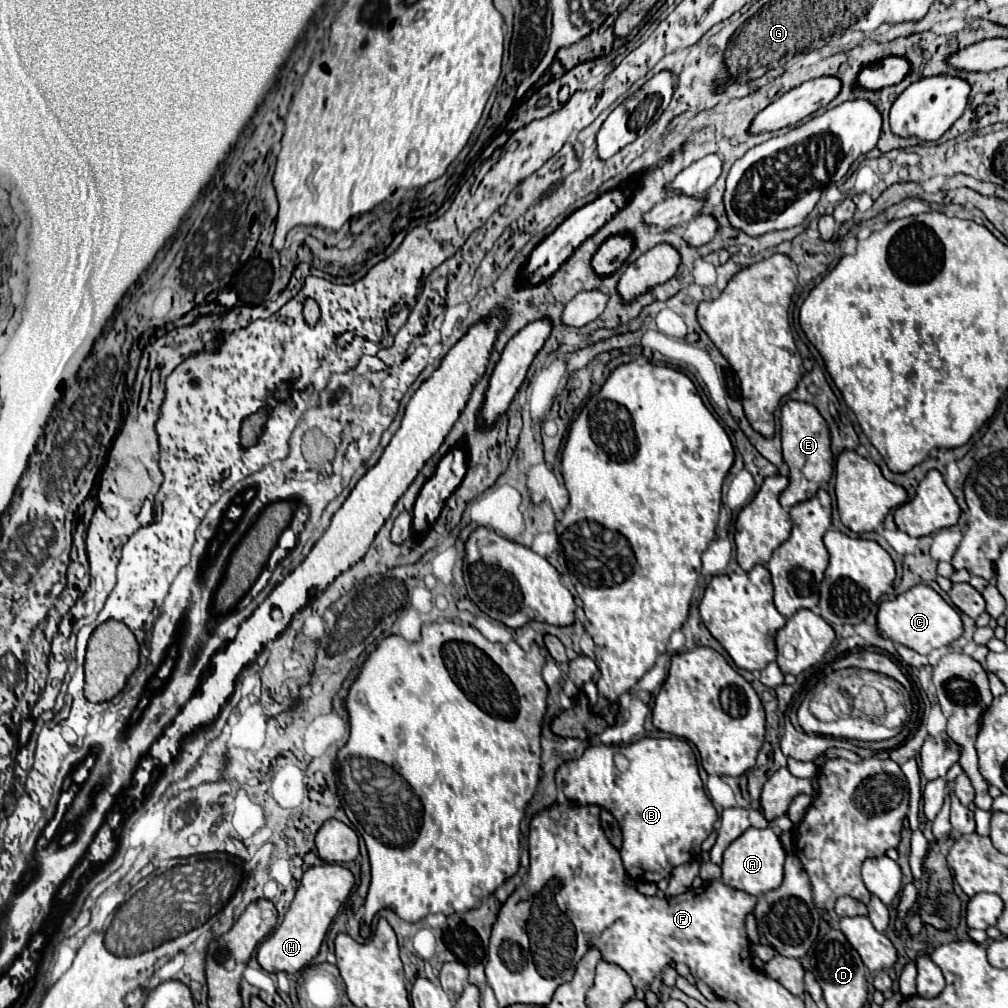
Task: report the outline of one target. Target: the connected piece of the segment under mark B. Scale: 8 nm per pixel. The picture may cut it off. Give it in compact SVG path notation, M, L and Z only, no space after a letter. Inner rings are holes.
M644 737L630 745L594 745L588 747L582 757L562 763L556 771L556 783L564 791L564 795L572 801L578 801L580 805L600 805L608 809L616 821L622 827L622 861L626 867L626 873L634 881L650 881L658 883L666 877L670 877L672 869L692 861L702 841L712 833L712 825L716 821L716 811L712 801L706 797L702 779L698 775L698 765L694 751L690 749L688 741L684 739L650 739ZM624 753L628 759L628 769L620 771L614 765L614 755Z

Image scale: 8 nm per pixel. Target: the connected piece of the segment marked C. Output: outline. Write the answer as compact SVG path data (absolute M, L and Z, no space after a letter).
M916 585L902 595L880 603L878 607L878 633L890 641L906 645L920 655L928 655L932 649L950 645L962 635L962 621L956 609L952 609L932 587Z

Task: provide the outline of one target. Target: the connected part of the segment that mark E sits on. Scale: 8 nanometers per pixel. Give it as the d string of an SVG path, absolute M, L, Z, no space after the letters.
M788 401L782 407L782 453L784 461L790 467L790 485L780 493L780 505L790 509L792 505L812 499L822 483L826 483L832 475L832 451L830 451L830 433L828 425L818 413L818 409L810 403Z

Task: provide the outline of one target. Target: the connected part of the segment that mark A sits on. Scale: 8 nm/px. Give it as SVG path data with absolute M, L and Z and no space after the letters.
M750 827L746 833L742 833L736 841L732 841L724 851L724 861L720 865L722 869L722 881L732 887L746 891L750 895L762 895L770 889L776 889L782 881L782 865L784 865L784 847L780 843L780 837L774 829L754 829Z

